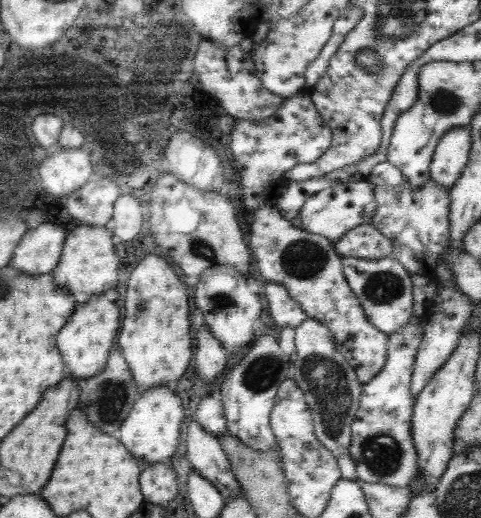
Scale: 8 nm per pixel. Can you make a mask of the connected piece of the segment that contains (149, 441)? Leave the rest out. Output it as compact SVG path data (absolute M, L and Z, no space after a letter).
M154 385L152 389L140 392L140 397L125 417L120 427L120 443L142 467L167 462L180 445L180 425L184 416L181 398L172 391L171 385Z

